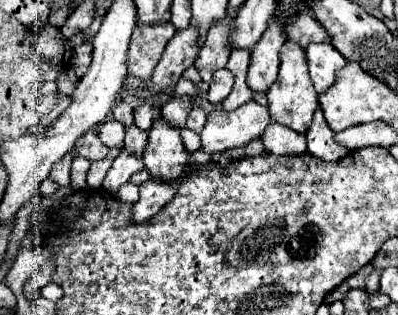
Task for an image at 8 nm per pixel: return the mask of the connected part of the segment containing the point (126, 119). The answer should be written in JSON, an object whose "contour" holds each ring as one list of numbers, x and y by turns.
{"contour":[[117,103,115,105,115,109,113,109,113,115,115,115,115,119,119,121,119,123,123,123,125,127,131,127,131,125,135,125,135,121,133,121,133,107,129,105,129,103]]}

